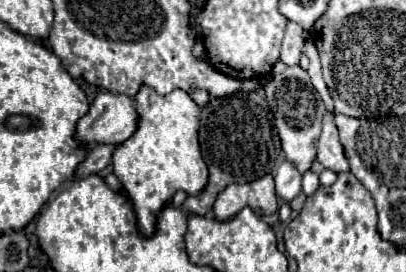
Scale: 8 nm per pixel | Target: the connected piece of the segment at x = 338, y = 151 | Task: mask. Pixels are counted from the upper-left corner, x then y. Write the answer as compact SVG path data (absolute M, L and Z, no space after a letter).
M333 116L323 118L323 132L317 140L317 160L333 172L345 172L349 170L347 158L343 154L343 146L337 136L337 128L333 124Z

